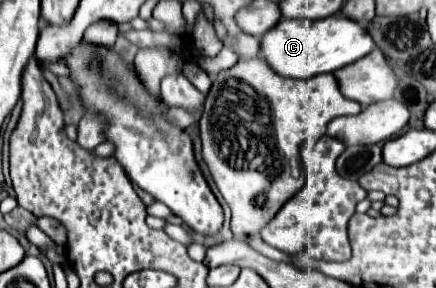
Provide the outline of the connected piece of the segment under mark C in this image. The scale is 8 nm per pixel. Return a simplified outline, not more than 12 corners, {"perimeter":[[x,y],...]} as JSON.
{"perimeter":[[281,19],[261,59],[281,77],[333,73],[375,43],[353,19]]}

